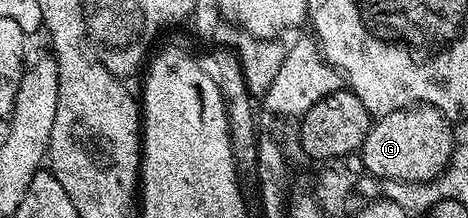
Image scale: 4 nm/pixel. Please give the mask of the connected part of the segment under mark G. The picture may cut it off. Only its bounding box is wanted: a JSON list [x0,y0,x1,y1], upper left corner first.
[362,104,452,181]

